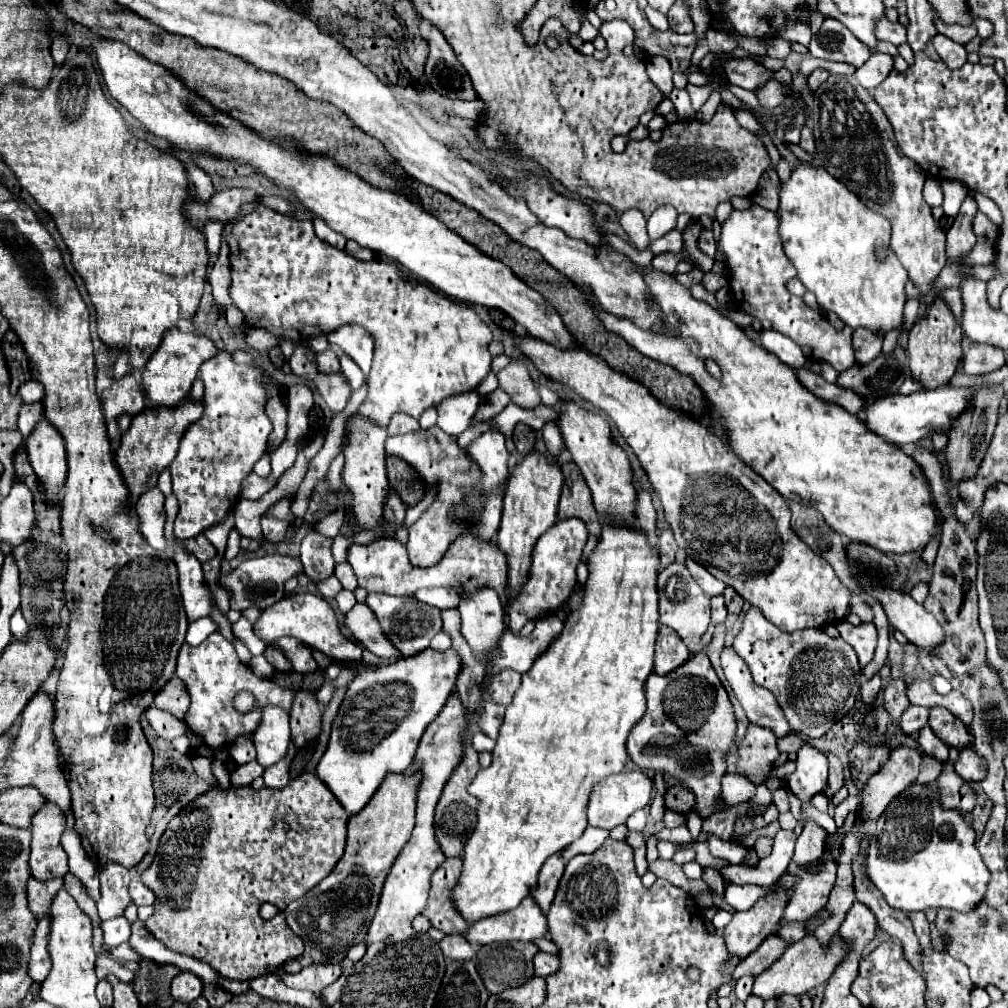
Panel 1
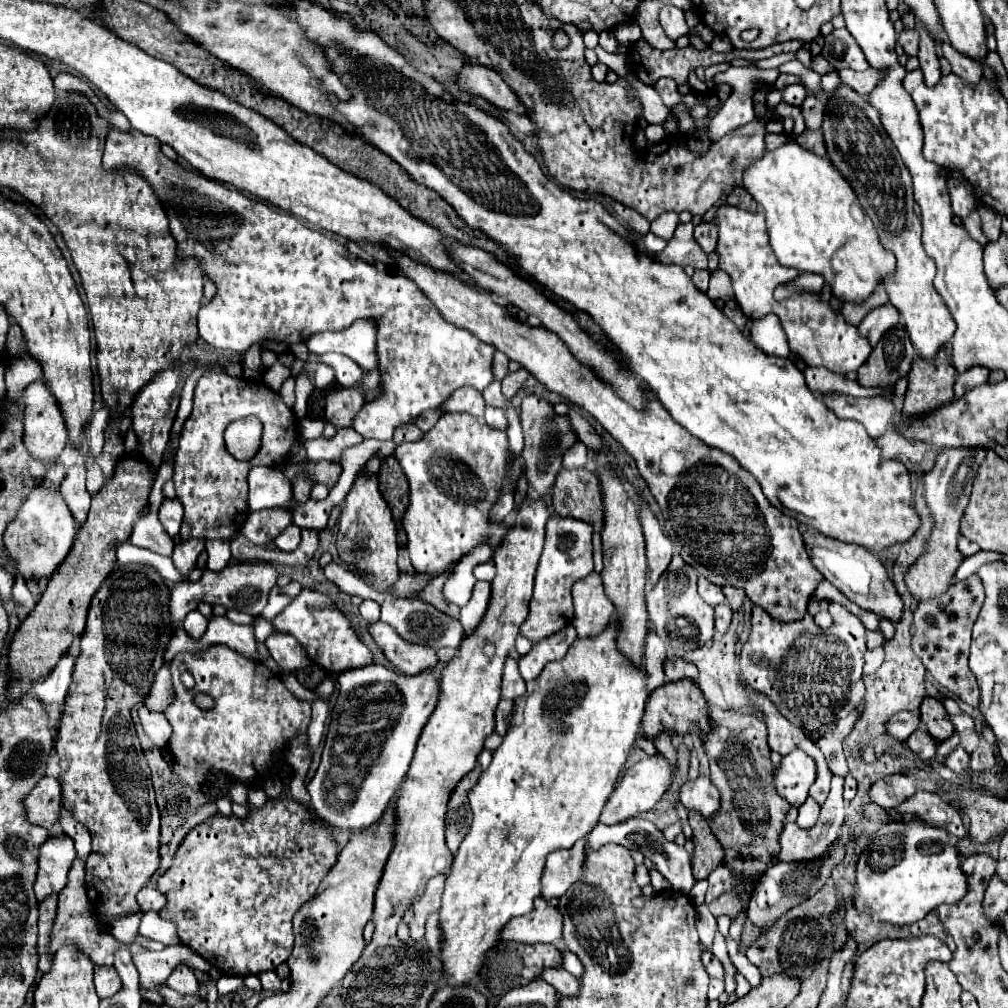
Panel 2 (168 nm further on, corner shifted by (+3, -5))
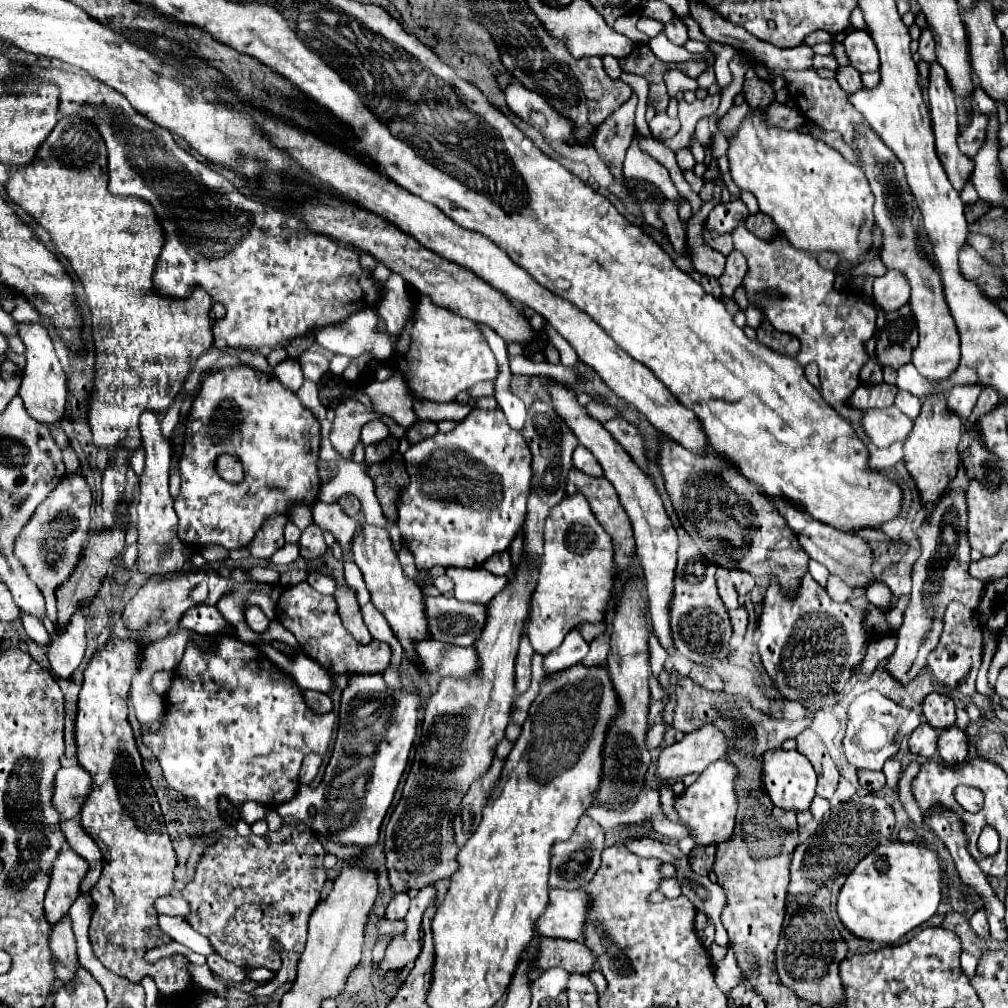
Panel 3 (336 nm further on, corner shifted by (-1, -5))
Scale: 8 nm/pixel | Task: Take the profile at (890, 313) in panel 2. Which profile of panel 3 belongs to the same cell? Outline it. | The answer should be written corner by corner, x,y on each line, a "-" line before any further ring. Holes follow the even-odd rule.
889,269
887,275
877,277
873,283
875,301
881,305
881,309
885,313
891,313
891,311
899,309
901,305
905,305
909,301
909,293
911,293
909,281
897,269

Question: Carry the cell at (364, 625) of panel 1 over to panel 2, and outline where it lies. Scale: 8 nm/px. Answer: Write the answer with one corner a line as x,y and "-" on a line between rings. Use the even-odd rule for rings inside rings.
367,623
367,631
383,655
391,661
391,665
401,673
413,675
425,667
437,667
437,657
433,655
431,647
405,643
387,623

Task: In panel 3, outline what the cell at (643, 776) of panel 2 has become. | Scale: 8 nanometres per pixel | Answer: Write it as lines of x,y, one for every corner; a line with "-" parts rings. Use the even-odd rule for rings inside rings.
703,725
687,733
683,741
661,751
657,761
657,781
673,783
689,773
705,771
713,761
727,755
727,739
715,725

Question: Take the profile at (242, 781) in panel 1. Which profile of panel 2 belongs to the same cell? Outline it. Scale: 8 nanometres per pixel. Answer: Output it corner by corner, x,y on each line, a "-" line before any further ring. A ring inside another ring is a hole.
233,783
233,785
231,785
231,791
229,791
231,799
233,799
235,803
241,803
241,805
247,803
247,793
249,793
249,787
247,787
245,783

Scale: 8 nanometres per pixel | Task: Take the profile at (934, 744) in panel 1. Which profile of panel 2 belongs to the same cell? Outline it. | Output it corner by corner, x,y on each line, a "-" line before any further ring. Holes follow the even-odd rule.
919,727
909,739
907,739
907,747
921,759
929,761
935,757
937,753
937,741
929,735
929,731
925,727

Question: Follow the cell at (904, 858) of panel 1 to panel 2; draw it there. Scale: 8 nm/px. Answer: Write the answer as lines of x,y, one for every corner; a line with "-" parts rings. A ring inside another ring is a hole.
911,817
907,823
889,825
887,833
875,835
871,843
865,847
857,861
857,883
853,889
853,899
859,909
875,911
877,917
891,925
909,925
923,919
927,913
937,909
939,905
955,905
967,893
967,877
961,869
959,851
949,841
949,833
941,827
933,827
923,823
919,817

